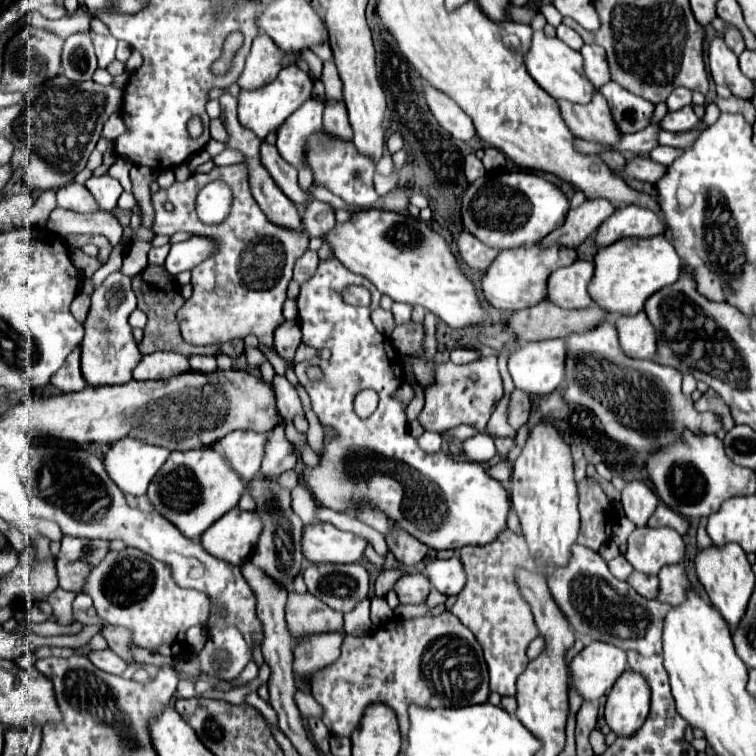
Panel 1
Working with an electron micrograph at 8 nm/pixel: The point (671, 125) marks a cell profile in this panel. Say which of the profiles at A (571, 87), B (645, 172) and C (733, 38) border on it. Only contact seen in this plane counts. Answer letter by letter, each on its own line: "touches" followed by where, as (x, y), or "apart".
A: apart
B: apart
C: apart

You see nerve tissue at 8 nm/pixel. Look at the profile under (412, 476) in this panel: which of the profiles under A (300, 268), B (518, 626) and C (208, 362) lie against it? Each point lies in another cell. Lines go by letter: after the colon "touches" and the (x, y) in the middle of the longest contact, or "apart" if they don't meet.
A: touches (313, 275)
B: touches (485, 543)
C: apart

